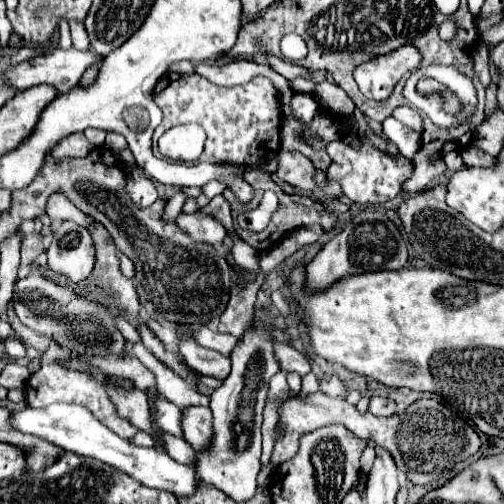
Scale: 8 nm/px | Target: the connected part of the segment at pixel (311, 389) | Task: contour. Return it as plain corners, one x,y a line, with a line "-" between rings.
309,372
305,378
303,378
303,388
301,388
301,394
299,396
307,396
307,394
315,394
319,392
319,382
315,378
313,372

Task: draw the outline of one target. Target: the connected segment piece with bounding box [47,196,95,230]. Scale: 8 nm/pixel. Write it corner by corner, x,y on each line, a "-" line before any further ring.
51,196
49,198
49,204
47,204
47,214
51,220
73,220
75,224
83,226
83,228
93,228
93,220
83,214
79,208
75,208
71,202
67,202
65,196

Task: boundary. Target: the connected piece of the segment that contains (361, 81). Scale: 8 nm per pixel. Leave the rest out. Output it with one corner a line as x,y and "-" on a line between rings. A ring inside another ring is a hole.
407,44
399,50
393,50
391,54
375,56
371,62
359,64
353,72
353,78
367,98
385,100
389,98
399,78
411,70
417,70
421,66
421,60
423,56
419,50

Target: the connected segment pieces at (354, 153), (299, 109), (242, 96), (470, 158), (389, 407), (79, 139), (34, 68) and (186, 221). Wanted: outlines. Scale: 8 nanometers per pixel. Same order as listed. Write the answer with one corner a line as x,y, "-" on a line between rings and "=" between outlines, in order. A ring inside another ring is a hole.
337,138
335,142
329,144
327,154
331,156
331,166
327,168
327,178
337,180
343,194
351,202
357,202
357,204
381,204
393,200
399,194
401,184
407,182
413,172
413,164
409,160
405,160
405,158
395,160
395,156
381,152
365,138
361,138
359,146
349,146
343,142
343,138
-
333,162
337,162
337,164
333,164
=
295,92
291,102
289,102
289,108
293,112
293,118
303,122
303,124
311,124
313,118
315,118
315,110
319,108
319,104
313,100
311,94
303,94
303,92
=
167,72
157,82
153,98
155,104
163,110
163,122
153,134
153,146
157,138
171,126
183,122
197,122
207,132
205,150
199,162
237,166
264,164
273,159
281,148
281,100
277,88
269,78
257,76
245,86
221,88
199,74
183,76
-
259,152
265,160
259,161
=
470,145
461,152
461,157
466,166
469,167
492,167
497,161
496,157
483,153
476,146
=
377,396
377,398
371,398
371,402
369,402
369,412
375,414
375,416
379,416
379,418
381,416
391,416
393,408
395,408
395,402
389,400
389,398
=
75,132
75,134
69,134
69,138
63,138
63,142
55,144
51,148
51,154
61,160
61,158
67,158
67,156
87,156
93,149
89,144
89,140
85,138
83,132
=
57,48
45,56
39,56
39,58
33,58
29,62
21,62
17,66
11,66
5,74
7,82
11,86
15,86
17,90
25,90
25,88
31,88
31,86
37,86
37,84
51,84
55,86
59,92
69,92
71,88
75,88
83,76
83,72
91,66
101,66
103,62
103,56
97,56
93,54
93,50
75,50
75,48
69,48
69,50
63,50
63,48
=
179,214
177,226
189,238
195,238
197,242
205,242
205,244
211,244
211,246
221,244
223,238
227,236
225,228
217,220
203,216
203,214

